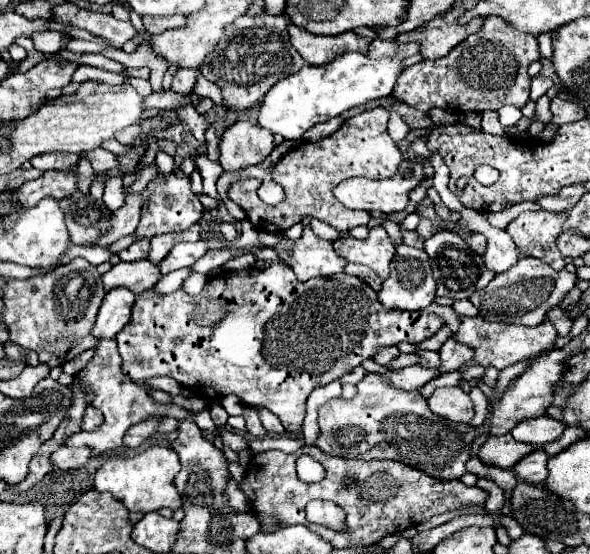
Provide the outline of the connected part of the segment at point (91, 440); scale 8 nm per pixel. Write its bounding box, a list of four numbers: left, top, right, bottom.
[67,340,217,456]

